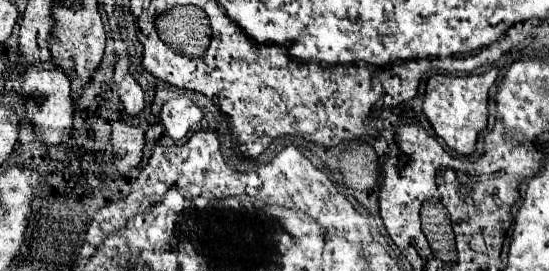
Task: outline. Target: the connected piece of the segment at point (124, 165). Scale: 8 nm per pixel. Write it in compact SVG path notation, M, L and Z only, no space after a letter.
M113 122L111 130L113 144L113 164L119 174L129 174L141 162L143 150L143 130L139 126L131 126L127 122Z

